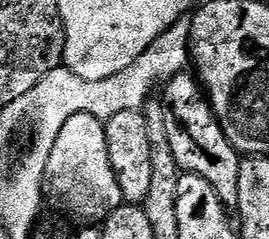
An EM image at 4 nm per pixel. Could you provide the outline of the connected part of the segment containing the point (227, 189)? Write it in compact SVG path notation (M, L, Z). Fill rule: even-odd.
M187 71L179 72L174 79L163 85L163 92L166 138L170 142L170 150L174 150L174 162L178 162L181 173L206 178L206 182L214 186L214 194L218 194L225 208L235 209L238 202L238 170L242 157L234 150L234 146L230 146L222 126L216 121L199 79Z

